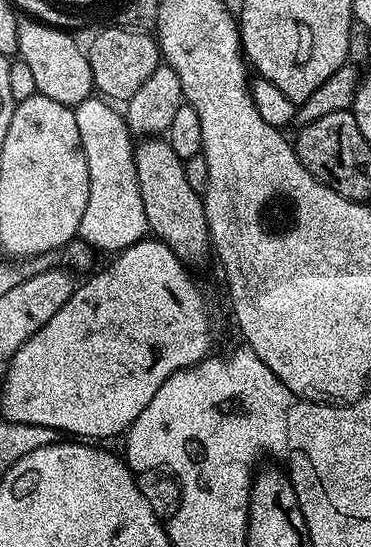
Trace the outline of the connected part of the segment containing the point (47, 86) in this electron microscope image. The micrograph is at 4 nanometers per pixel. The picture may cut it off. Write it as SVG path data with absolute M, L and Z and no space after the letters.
M24 18L18 24L18 58L26 62L26 67L34 77L34 86L39 95L54 98L54 102L62 102L75 106L91 97L94 92L88 53L75 40L71 31L55 28L39 20Z

